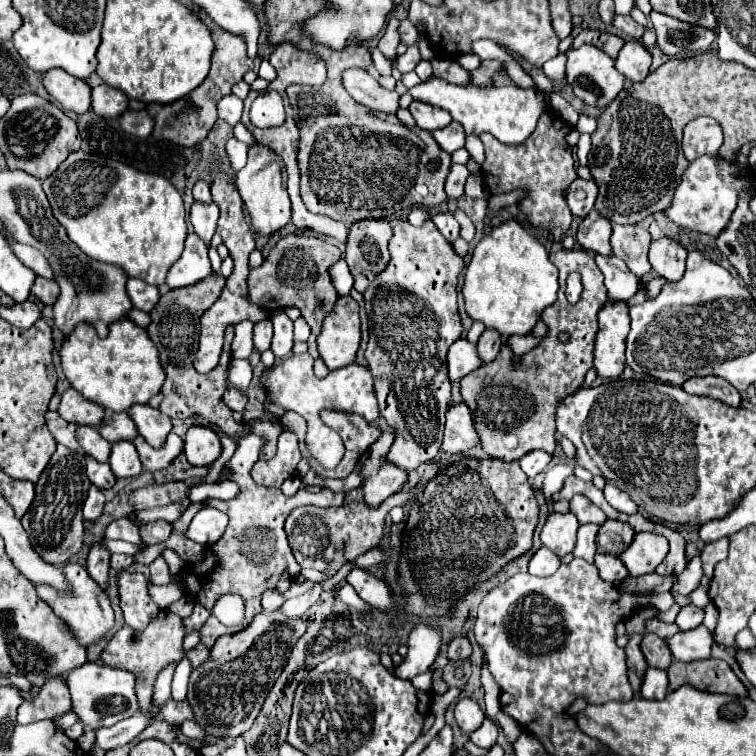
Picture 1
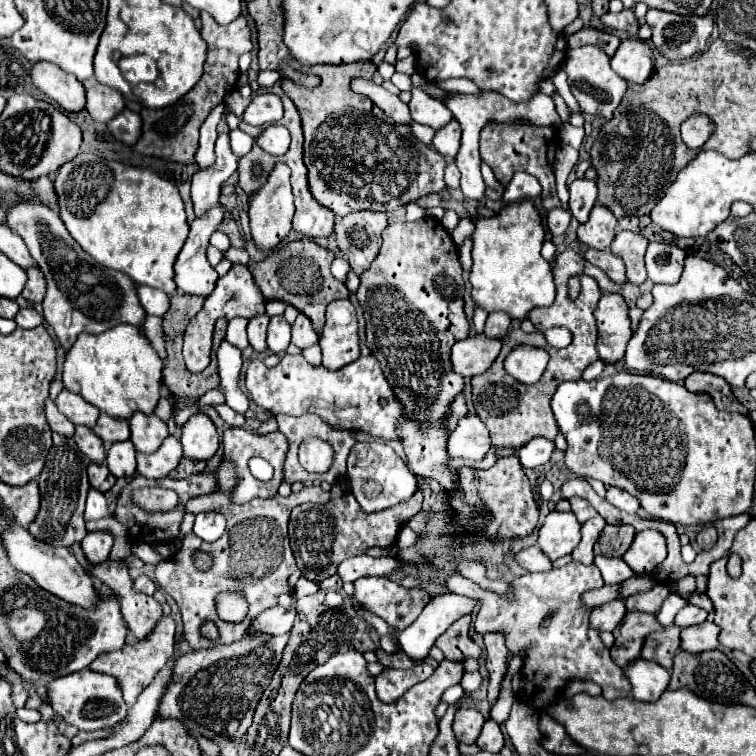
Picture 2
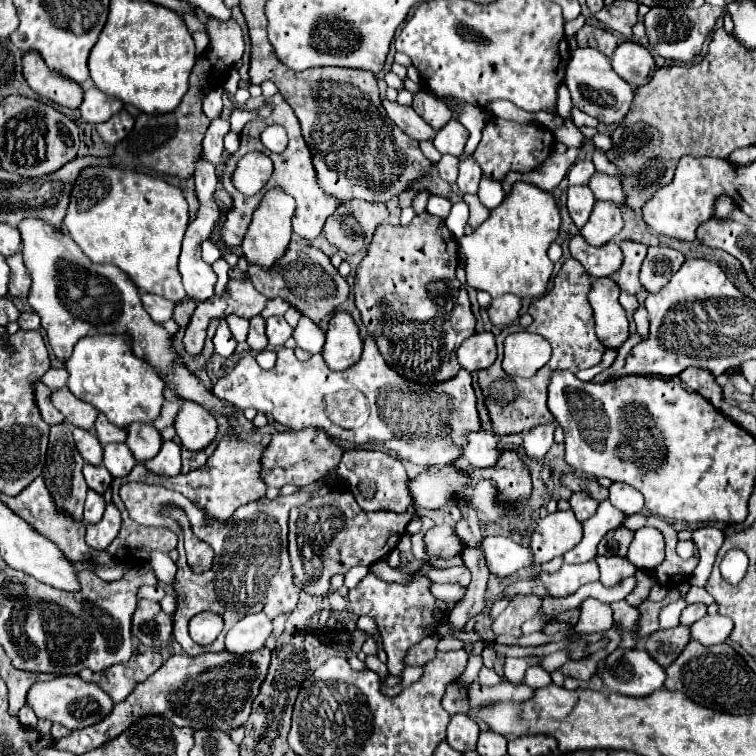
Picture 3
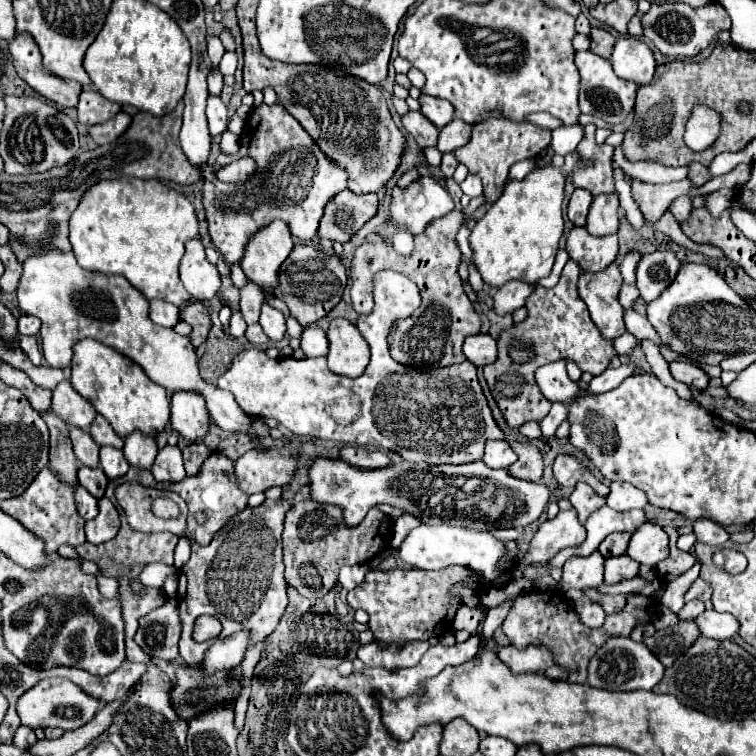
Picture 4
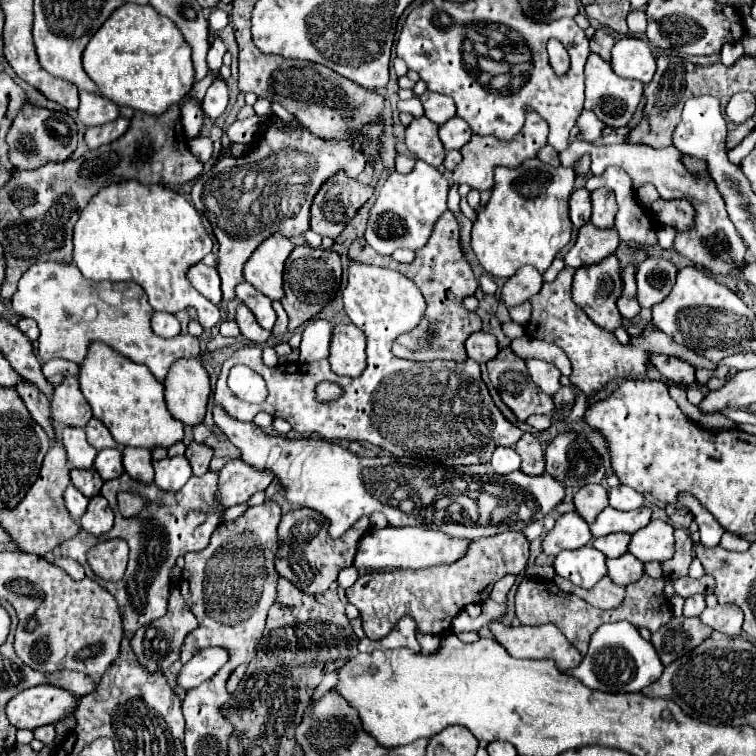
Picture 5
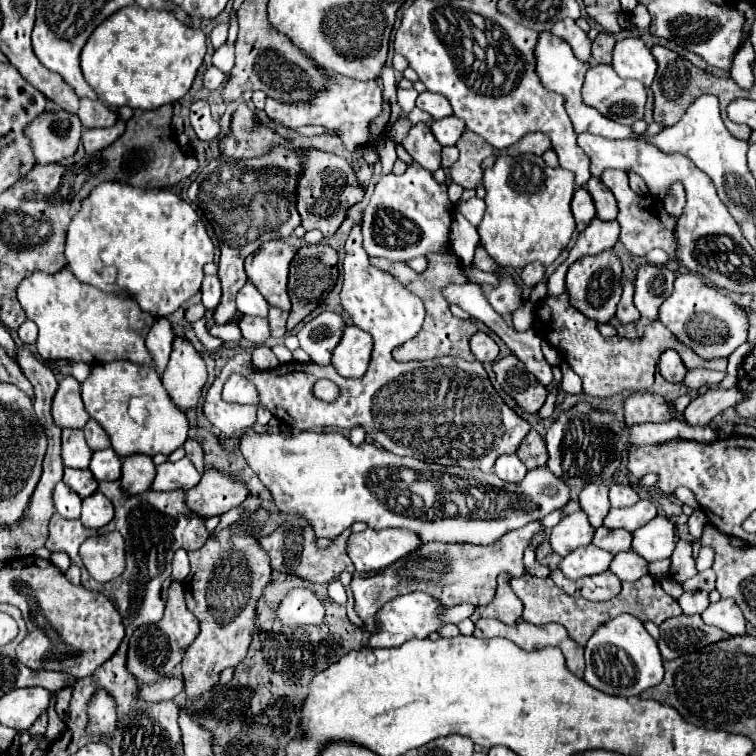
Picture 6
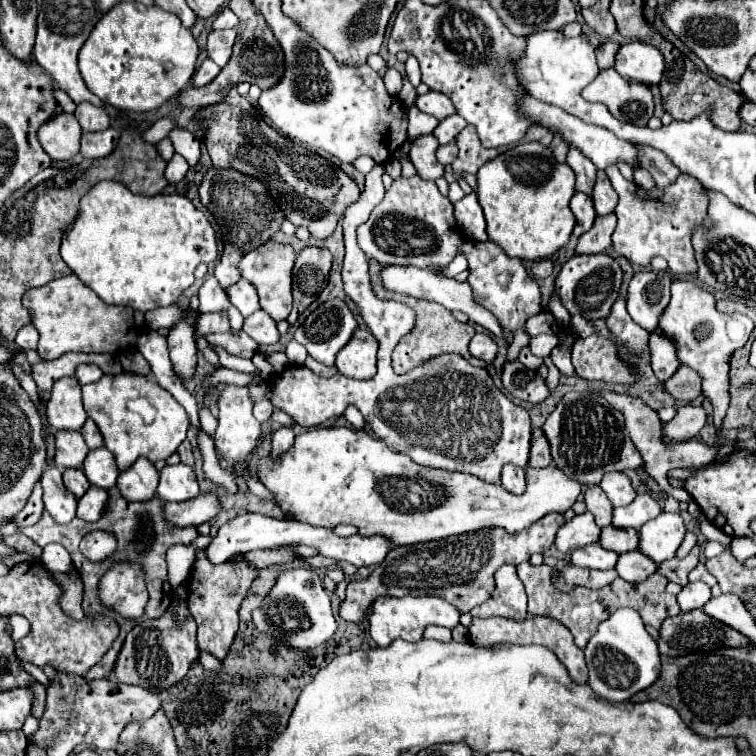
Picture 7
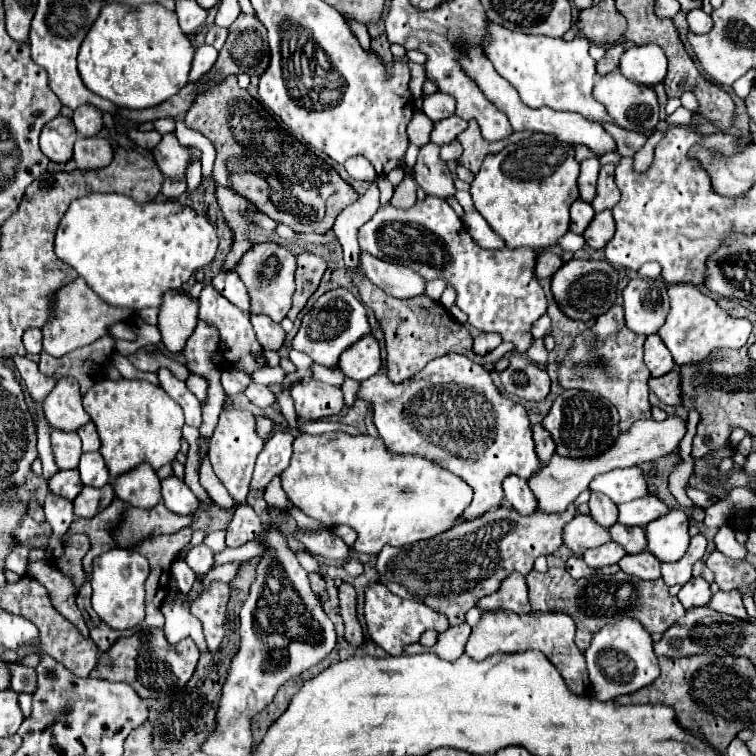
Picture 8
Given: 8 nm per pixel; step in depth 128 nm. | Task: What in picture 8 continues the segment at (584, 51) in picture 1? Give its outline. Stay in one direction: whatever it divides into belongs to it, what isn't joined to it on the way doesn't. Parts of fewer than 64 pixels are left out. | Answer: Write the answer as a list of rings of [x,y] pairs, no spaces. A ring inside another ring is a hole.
[[[620,72],[606,74],[604,78],[596,80],[594,86],[594,98],[604,104],[606,112],[614,118],[614,122],[626,130],[634,132],[652,132],[658,124],[658,96],[653,87],[640,86],[630,82]]]

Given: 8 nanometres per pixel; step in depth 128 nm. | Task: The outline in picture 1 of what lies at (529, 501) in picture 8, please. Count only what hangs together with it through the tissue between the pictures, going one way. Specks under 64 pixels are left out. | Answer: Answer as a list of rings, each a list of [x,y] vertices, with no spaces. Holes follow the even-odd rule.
[[[466,404],[452,406],[452,410],[448,410],[446,432],[444,432],[440,452],[444,452],[444,454],[458,454],[458,452],[468,454],[476,446],[480,446],[480,436],[474,428],[474,420],[472,420],[468,406]]]

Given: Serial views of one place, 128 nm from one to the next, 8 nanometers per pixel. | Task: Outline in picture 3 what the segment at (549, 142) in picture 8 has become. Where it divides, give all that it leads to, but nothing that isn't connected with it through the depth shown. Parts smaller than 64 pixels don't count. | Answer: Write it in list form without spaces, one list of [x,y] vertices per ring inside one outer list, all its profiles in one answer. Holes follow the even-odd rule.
[[[566,120],[566,124],[562,128],[554,131],[554,136],[558,142],[568,147],[582,146],[582,142],[584,142],[582,132],[578,130],[578,126],[572,120]],[[514,182],[512,192],[494,208],[486,222],[482,222],[470,236],[458,240],[466,254],[466,280],[476,290],[486,290],[492,298],[506,292],[518,298],[542,296],[554,262],[548,258],[550,244],[560,232],[560,210],[552,192],[546,192],[528,182]]]

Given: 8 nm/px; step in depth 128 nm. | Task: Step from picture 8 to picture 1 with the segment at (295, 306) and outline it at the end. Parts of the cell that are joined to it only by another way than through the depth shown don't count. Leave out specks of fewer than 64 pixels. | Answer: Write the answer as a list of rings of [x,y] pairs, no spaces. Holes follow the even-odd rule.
[[[290,234],[290,236],[284,236],[270,250],[270,254],[264,258],[262,266],[250,268],[250,276],[248,276],[250,294],[248,296],[252,298],[252,302],[260,304],[268,312],[272,312],[276,308],[286,308],[286,306],[298,306],[302,316],[306,318],[310,330],[312,330],[312,336],[314,336],[308,340],[308,352],[314,358],[318,356],[316,336],[320,334],[322,320],[330,312],[334,302],[338,300],[338,292],[332,286],[328,268],[340,258],[342,258],[342,254],[336,246],[324,242],[316,236]]]

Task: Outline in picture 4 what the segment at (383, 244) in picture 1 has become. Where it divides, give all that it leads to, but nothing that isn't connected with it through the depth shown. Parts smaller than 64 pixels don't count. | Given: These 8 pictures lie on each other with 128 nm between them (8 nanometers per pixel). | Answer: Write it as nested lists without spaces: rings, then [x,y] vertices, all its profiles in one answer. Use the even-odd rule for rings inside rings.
[[[352,190],[338,192],[324,208],[324,216],[318,226],[318,236],[338,242],[348,242],[364,222],[368,222],[378,208],[376,194],[354,194]]]

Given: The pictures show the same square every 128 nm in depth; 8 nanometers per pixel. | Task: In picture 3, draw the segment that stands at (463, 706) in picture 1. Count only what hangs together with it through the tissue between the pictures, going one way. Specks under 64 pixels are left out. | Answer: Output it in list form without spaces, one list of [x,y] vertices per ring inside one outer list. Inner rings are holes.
[[[456,714],[452,716],[450,724],[448,724],[448,736],[446,742],[458,750],[458,752],[468,752],[468,750],[476,750],[476,742],[478,742],[478,724],[474,718],[466,716],[466,714]]]

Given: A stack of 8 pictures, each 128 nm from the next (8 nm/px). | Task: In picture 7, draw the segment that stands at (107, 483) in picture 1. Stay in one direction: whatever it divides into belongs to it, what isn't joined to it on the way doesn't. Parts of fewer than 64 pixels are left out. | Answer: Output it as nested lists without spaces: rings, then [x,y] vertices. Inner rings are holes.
[[[70,468],[70,470],[64,470],[64,486],[66,486],[76,498],[80,498],[80,496],[90,488],[90,482],[86,480],[86,476],[84,476],[82,470]]]

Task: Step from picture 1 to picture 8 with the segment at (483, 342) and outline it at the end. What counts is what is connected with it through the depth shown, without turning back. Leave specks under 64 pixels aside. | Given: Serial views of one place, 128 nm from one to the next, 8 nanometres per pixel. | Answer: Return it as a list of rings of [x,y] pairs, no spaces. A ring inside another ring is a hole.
[[[544,250],[536,260],[536,276],[538,278],[550,278],[562,264],[564,262],[558,254],[554,254],[552,250]]]

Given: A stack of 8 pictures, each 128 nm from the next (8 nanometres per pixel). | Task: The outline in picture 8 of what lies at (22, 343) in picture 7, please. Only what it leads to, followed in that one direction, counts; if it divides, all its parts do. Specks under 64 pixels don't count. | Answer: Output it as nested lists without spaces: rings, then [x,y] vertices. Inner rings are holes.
[[[28,328],[24,332],[24,348],[28,354],[40,354],[42,352],[42,332],[38,328]]]

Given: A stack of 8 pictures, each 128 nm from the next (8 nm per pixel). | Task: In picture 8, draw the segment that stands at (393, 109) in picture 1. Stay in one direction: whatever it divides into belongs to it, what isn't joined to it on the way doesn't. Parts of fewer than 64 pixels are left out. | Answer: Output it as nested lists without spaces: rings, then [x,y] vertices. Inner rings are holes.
[[[432,142],[420,148],[420,154],[414,166],[414,178],[416,178],[416,184],[428,196],[448,200],[448,198],[454,198],[456,194],[452,174],[446,162],[440,158],[440,148]]]

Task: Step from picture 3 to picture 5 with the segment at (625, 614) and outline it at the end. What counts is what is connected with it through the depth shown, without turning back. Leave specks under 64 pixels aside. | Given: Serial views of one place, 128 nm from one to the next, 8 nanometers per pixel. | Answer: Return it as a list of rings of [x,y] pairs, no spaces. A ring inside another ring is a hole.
[[[554,576],[554,582],[566,590],[566,592],[572,592],[576,596],[580,596],[582,600],[586,600],[588,604],[596,606],[596,608],[602,608],[602,610],[608,610],[608,608],[616,608],[620,606],[620,602],[624,600],[624,586],[618,586],[614,584],[608,576],[604,576],[594,588],[578,588],[574,586],[572,582],[560,578],[560,576]]]

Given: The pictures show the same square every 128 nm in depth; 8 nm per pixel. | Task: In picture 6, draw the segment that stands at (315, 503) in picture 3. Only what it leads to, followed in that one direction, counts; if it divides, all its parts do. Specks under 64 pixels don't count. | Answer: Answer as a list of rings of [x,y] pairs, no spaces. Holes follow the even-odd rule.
[[[294,516],[294,518],[286,520],[284,524],[280,524],[270,536],[260,538],[260,546],[268,552],[272,570],[296,574],[312,584],[316,584],[316,578],[320,582],[330,582],[342,570],[354,574],[354,564],[346,554],[346,536],[338,536],[326,550],[318,550],[318,552],[316,552],[314,540],[316,540],[316,536],[312,534],[312,528],[308,528],[308,522],[304,522],[300,516]]]

